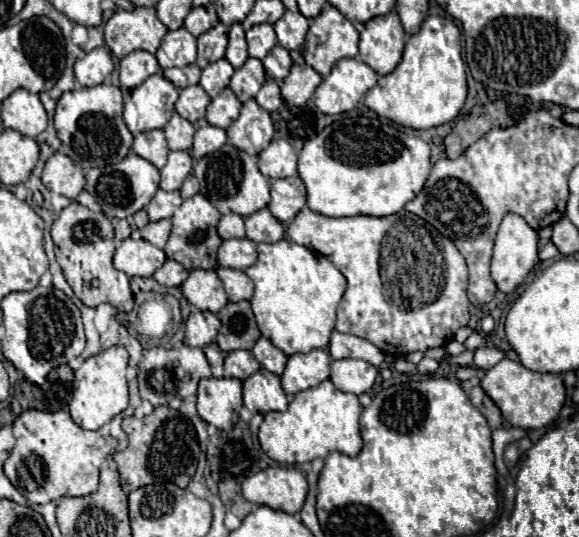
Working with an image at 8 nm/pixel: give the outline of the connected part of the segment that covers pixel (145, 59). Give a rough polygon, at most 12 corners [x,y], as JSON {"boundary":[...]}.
{"boundary":[[133,51],[119,63],[119,81],[127,89],[161,73],[147,51]]}

